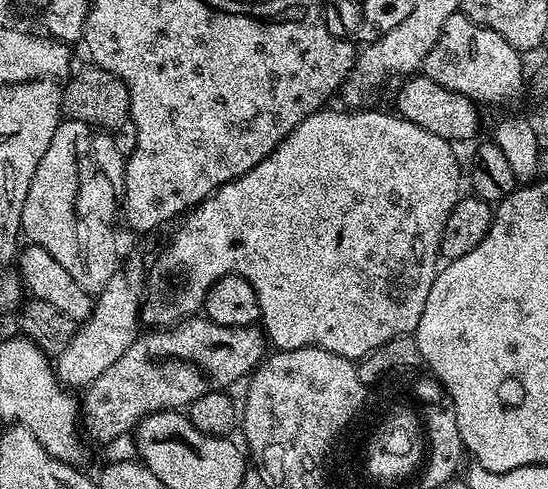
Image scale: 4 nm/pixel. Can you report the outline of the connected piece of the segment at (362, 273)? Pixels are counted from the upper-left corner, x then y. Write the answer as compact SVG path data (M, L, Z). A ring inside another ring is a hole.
M323 107L317 113L308 115L308 119L301 121L299 125L284 140L282 140L274 152L270 156L264 158L256 167L252 167L252 171L248 171L242 177L236 178L234 181L222 185L211 196L207 197L205 201L201 201L199 205L194 206L177 222L178 230L170 237L170 242L159 251L154 257L154 262L149 263L148 272L145 274L144 282L144 296L140 301L140 321L146 327L169 327L177 325L186 320L187 317L193 317L206 304L206 293L212 287L212 283L216 283L224 275L229 273L236 273L239 277L250 284L256 291L256 299L262 308L262 315L260 318L261 328L264 330L265 336L268 338L269 344L275 350L281 351L283 349L305 349L307 347L312 349L323 349L324 351L332 351L341 357L349 357L351 359L361 359L367 357L370 352L376 347L380 347L384 343L388 343L388 339L396 339L397 337L405 337L413 334L420 323L420 315L424 315L424 303L428 303L428 291L432 291L432 283L440 268L440 250L442 248L442 232L444 231L444 223L448 223L448 215L452 215L452 207L458 202L460 190L458 190L458 157L454 154L455 146L449 141L440 139L440 135L432 135L432 131L424 131L424 127L416 127L416 123L405 121L403 117L390 113L362 113L366 111L346 111L350 113L337 113L331 107Z

